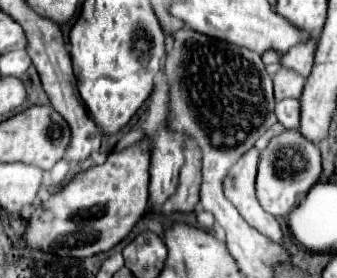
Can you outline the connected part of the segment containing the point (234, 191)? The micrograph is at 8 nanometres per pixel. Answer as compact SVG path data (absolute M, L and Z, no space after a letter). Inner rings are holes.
M252 148L244 158L240 158L236 166L232 166L226 178L226 198L238 208L238 212L250 226L258 228L260 234L266 234L270 242L282 246L288 252L288 248L284 246L284 234L280 222L274 216L266 214L256 198L254 190L256 172L258 172L258 152L256 148Z

